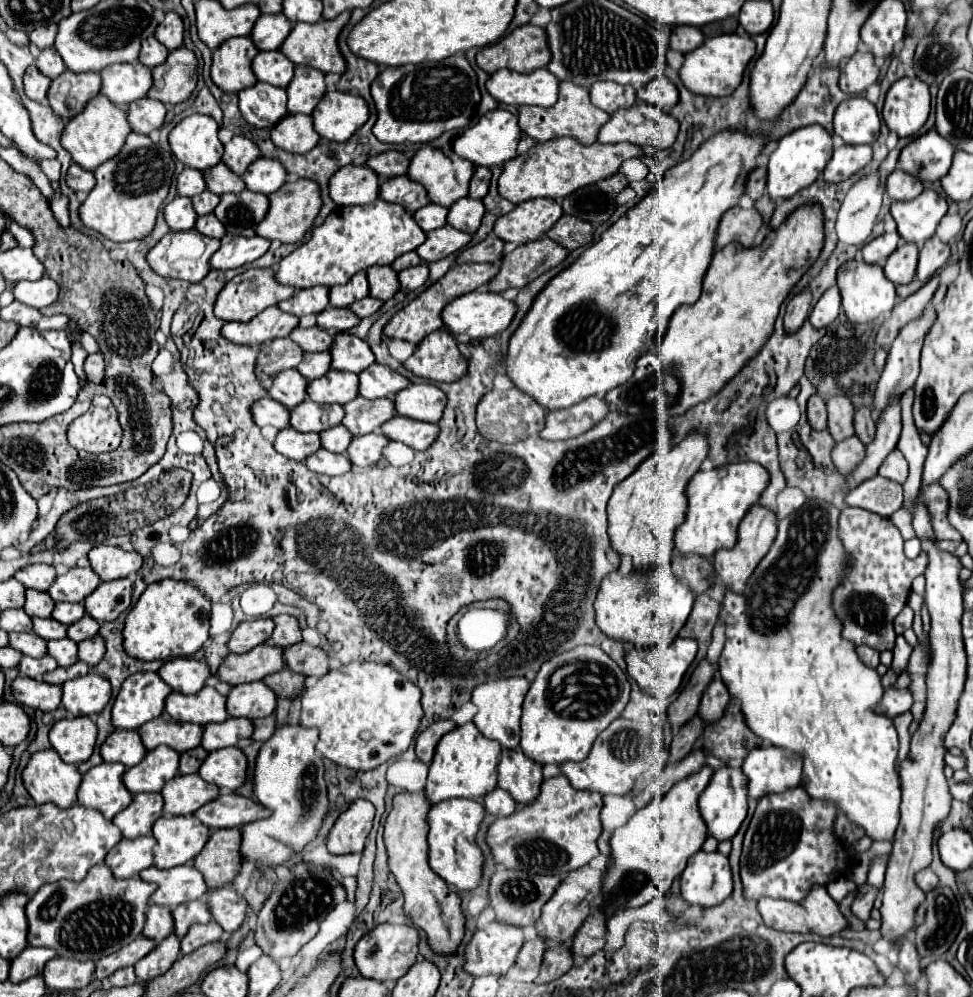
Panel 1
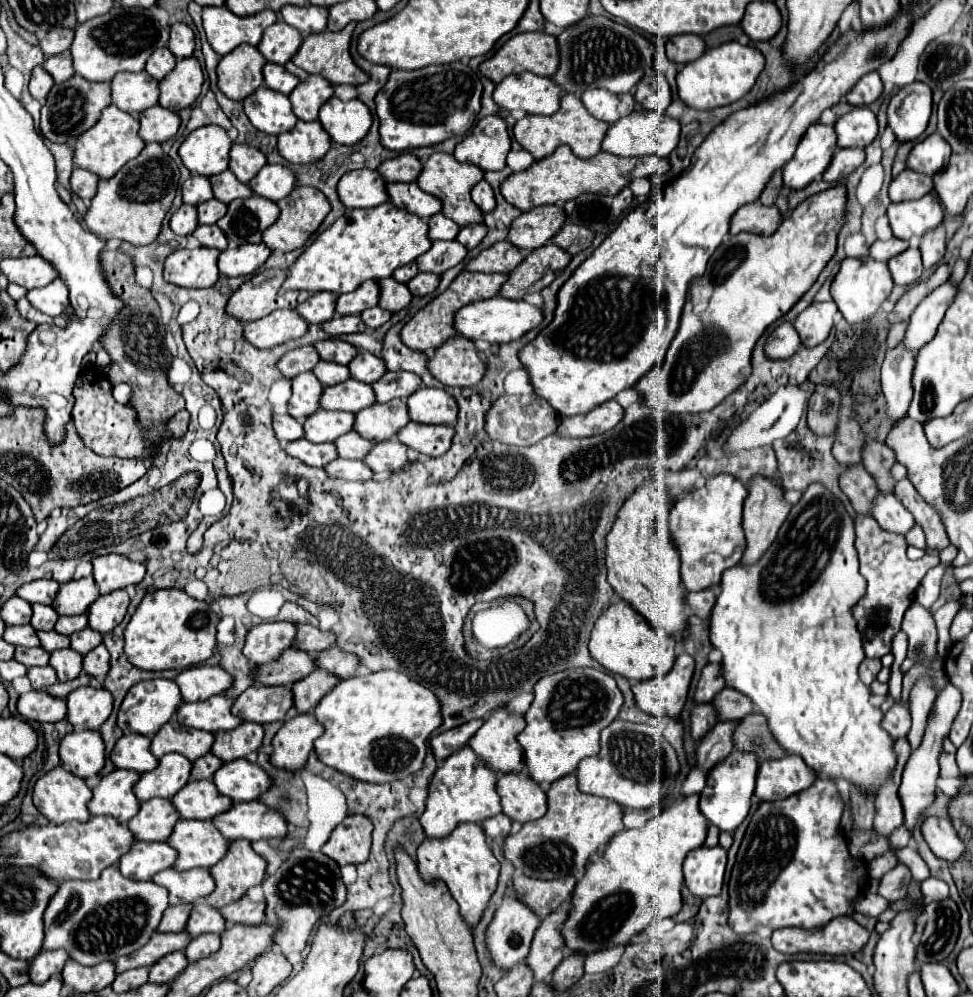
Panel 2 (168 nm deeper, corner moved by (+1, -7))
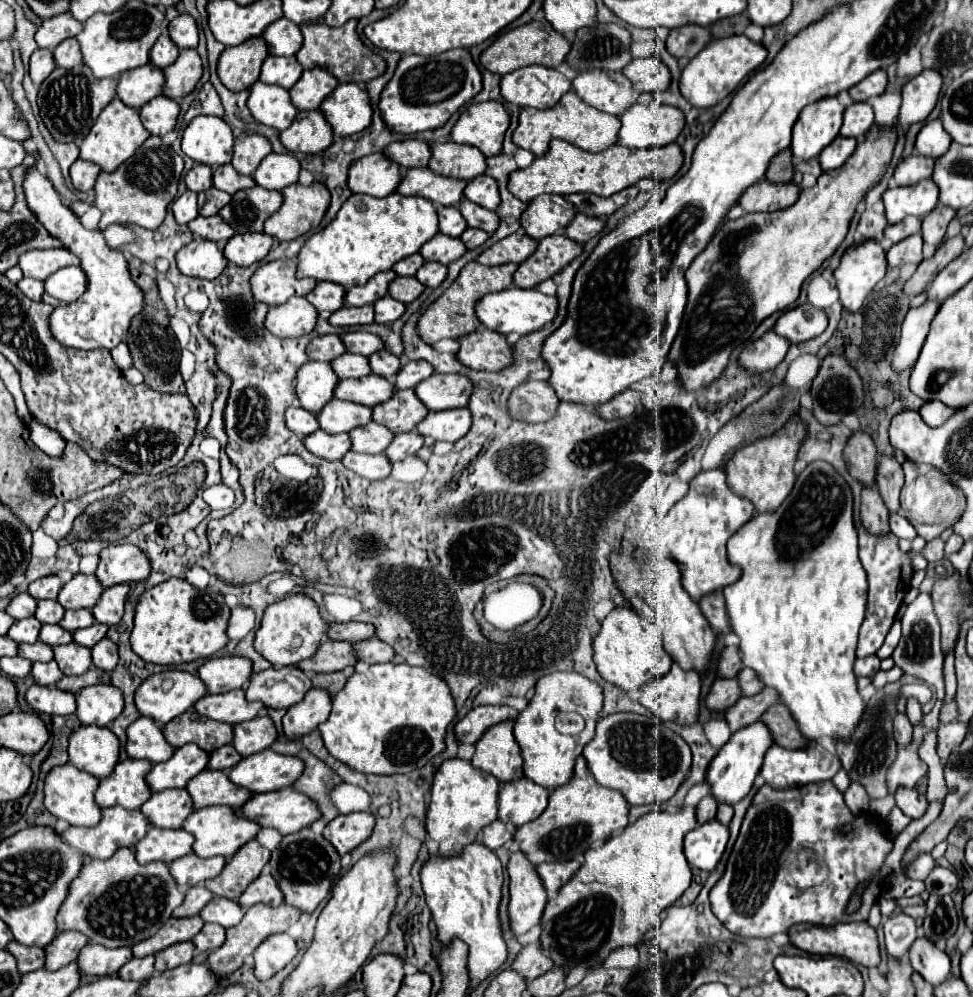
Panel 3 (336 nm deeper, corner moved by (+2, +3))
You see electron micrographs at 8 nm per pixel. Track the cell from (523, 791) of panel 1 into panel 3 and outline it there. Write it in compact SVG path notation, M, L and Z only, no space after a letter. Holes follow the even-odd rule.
M526 776L504 782L498 796L498 818L518 828L544 812L548 794L550 792L546 788L540 788L540 784L528 780Z

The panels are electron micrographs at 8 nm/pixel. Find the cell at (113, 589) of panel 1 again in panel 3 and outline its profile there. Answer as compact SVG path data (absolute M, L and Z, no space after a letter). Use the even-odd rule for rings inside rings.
M118 584L118 586L106 588L102 592L102 596L98 598L96 606L92 608L96 622L104 622L108 626L118 624L122 620L122 614L124 614L124 602L126 602L128 590L130 590L128 584Z

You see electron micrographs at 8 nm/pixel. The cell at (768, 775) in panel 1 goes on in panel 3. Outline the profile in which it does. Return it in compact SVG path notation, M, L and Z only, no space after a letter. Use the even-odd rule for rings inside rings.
M774 744L768 748L768 752L764 756L760 776L772 788L796 788L796 786L804 786L804 784L812 784L812 782L820 782L820 780L830 780L840 768L842 768L842 764L840 764L838 756L830 754L820 744L812 744L804 750L786 750L786 748L780 748Z

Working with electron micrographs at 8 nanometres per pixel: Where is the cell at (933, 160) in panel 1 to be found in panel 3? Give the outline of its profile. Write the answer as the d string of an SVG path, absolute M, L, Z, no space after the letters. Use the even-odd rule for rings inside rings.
M932 120L932 122L926 122L924 128L918 132L918 136L916 136L916 152L920 156L928 156L928 158L936 160L948 150L950 142L952 142L952 138L944 130L942 122Z

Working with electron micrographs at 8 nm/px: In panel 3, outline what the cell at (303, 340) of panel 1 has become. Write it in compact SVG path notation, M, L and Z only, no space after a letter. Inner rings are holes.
M346 332L346 334L340 334L340 340L346 348L346 352L350 354L362 354L362 356L370 356L372 352L376 350L382 350L384 348L384 342L376 336L376 334L370 334L370 332Z

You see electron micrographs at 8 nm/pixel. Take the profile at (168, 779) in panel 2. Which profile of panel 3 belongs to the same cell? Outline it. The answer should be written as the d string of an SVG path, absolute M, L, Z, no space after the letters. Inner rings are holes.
M184 744L174 750L170 760L154 764L146 776L146 782L154 792L166 788L184 788L190 778L206 768L206 762L208 752L200 750L196 744Z

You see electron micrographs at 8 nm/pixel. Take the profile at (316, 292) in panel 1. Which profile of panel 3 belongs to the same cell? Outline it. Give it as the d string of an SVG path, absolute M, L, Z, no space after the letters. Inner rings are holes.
M321 281L306 296L306 300L312 302L318 312L336 312L344 304L344 292L346 290L340 288L340 284Z

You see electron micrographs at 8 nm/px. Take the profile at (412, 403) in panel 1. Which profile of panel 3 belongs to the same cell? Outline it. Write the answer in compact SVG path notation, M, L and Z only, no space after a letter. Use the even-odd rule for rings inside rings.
M432 374L414 388L428 410L452 410L468 404L472 382L460 374Z

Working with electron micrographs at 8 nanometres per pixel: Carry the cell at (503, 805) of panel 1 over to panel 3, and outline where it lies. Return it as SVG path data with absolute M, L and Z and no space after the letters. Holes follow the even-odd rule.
M494 820L492 824L484 826L482 828L484 836L482 836L482 842L490 848L490 850L496 850L500 848L504 842L512 840L512 826L502 822L502 820Z

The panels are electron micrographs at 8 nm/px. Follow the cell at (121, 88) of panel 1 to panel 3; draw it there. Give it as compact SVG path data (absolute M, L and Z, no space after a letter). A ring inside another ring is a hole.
M146 64L126 70L118 76L118 98L130 108L142 108L146 102L160 94L164 74L160 68Z

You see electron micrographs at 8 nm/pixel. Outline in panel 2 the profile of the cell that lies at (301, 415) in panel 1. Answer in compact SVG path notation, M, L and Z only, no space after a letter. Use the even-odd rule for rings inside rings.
M317 410L305 420L305 438L309 442L335 442L341 434L353 430L355 414L351 412L329 412Z

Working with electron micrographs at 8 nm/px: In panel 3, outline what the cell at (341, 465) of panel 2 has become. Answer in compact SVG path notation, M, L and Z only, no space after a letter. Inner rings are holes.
M348 452L344 458L342 458L342 464L368 478L368 480L380 480L380 478L386 478L390 476L390 462L384 454L374 454L374 456L368 456L368 454L356 454L356 452Z

